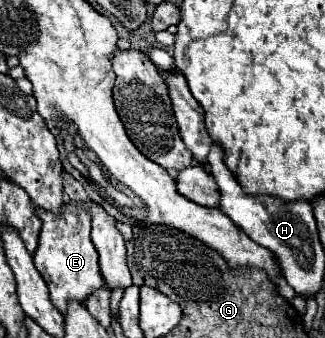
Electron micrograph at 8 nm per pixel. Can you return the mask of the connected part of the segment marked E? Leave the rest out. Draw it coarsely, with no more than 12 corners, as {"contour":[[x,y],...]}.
{"contour":[[36,207],[34,265],[66,311],[102,287],[86,209]]}

